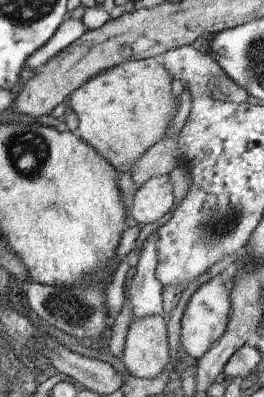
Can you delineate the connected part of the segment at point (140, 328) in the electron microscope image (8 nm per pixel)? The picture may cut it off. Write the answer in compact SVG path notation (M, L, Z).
M148 315L140 319L132 319L128 325L125 354L122 358L125 367L138 378L158 377L171 361L167 333L167 321L160 315Z

